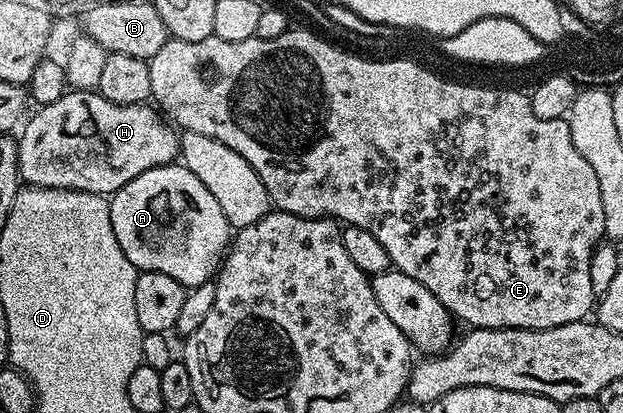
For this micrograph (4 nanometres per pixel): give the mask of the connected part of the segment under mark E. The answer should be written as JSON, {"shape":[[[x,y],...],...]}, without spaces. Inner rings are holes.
{"shape":[[[291,28],[285,30],[280,36],[276,36],[276,40],[264,40],[257,36],[235,42],[220,40],[216,37],[204,40],[170,38],[164,44],[164,48],[160,48],[160,52],[156,52],[156,56],[152,56],[148,60],[151,72],[150,98],[153,105],[175,127],[181,128],[183,131],[200,132],[200,136],[212,136],[216,140],[220,140],[220,144],[228,144],[228,148],[232,148],[232,152],[240,152],[240,156],[244,156],[244,160],[248,160],[248,164],[252,164],[252,168],[256,168],[260,180],[264,180],[264,188],[268,188],[268,196],[277,209],[305,218],[329,216],[346,226],[364,228],[364,232],[372,232],[372,236],[376,236],[376,240],[380,240],[384,252],[388,252],[391,267],[404,272],[404,276],[412,276],[412,280],[420,280],[420,284],[424,284],[424,288],[428,288],[428,292],[432,292],[432,296],[436,296],[436,300],[440,300],[440,304],[444,304],[444,308],[448,308],[448,312],[453,314],[459,323],[467,322],[465,324],[467,327],[480,330],[543,330],[544,328],[560,328],[560,324],[572,324],[589,319],[596,306],[589,269],[593,252],[603,241],[606,232],[604,200],[600,200],[600,184],[596,181],[596,172],[592,172],[588,160],[584,160],[584,156],[580,156],[580,152],[576,152],[576,144],[572,144],[569,121],[566,118],[540,120],[540,116],[536,116],[536,112],[532,112],[529,93],[523,92],[521,94],[518,90],[493,90],[490,86],[469,86],[466,82],[449,82],[448,79],[441,78],[440,75],[433,74],[430,70],[425,70],[420,63],[409,62],[406,58],[390,58],[387,62],[373,62],[370,58],[349,54],[348,51],[341,50],[340,47],[333,46],[330,42],[325,42],[320,36],[321,33],[315,32],[313,29],[310,30]]]}

